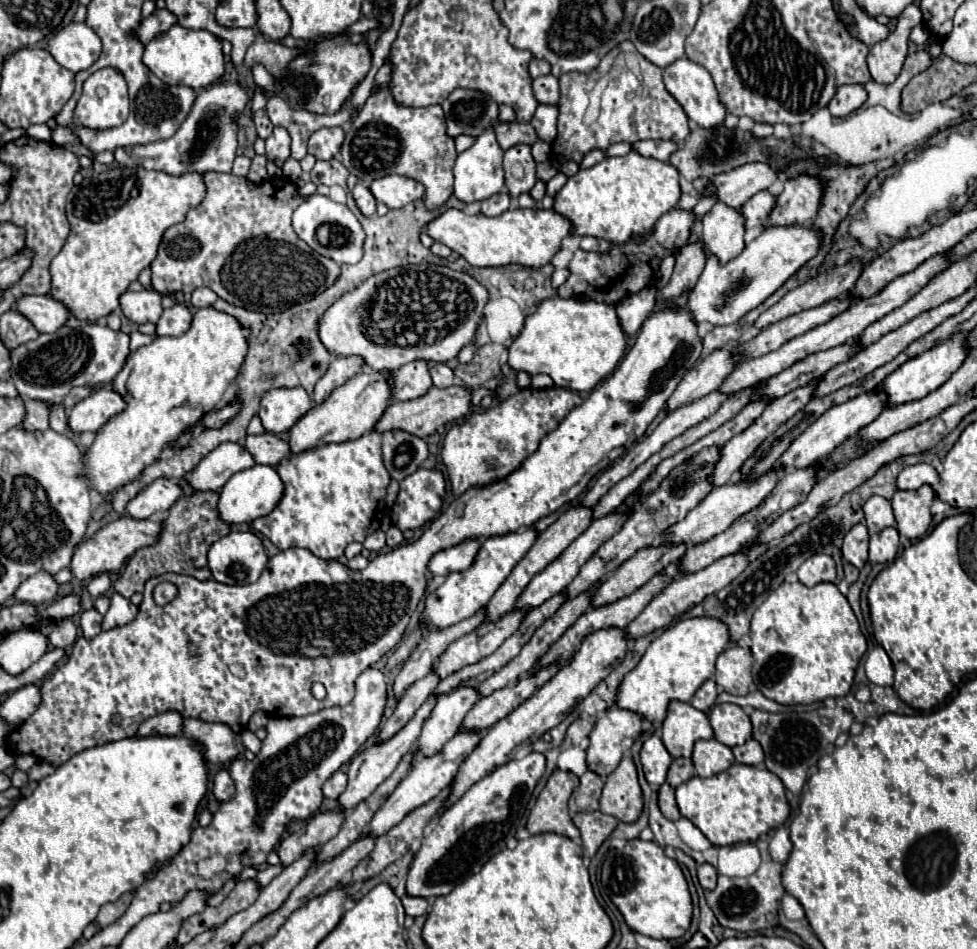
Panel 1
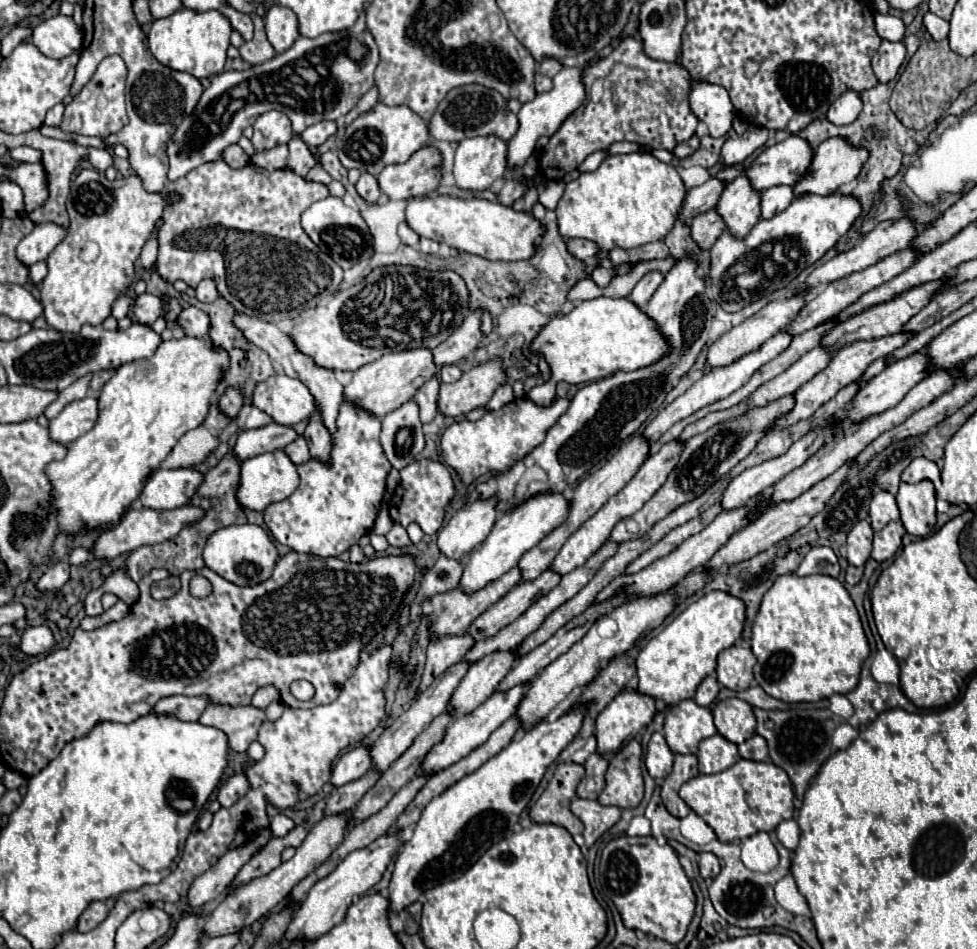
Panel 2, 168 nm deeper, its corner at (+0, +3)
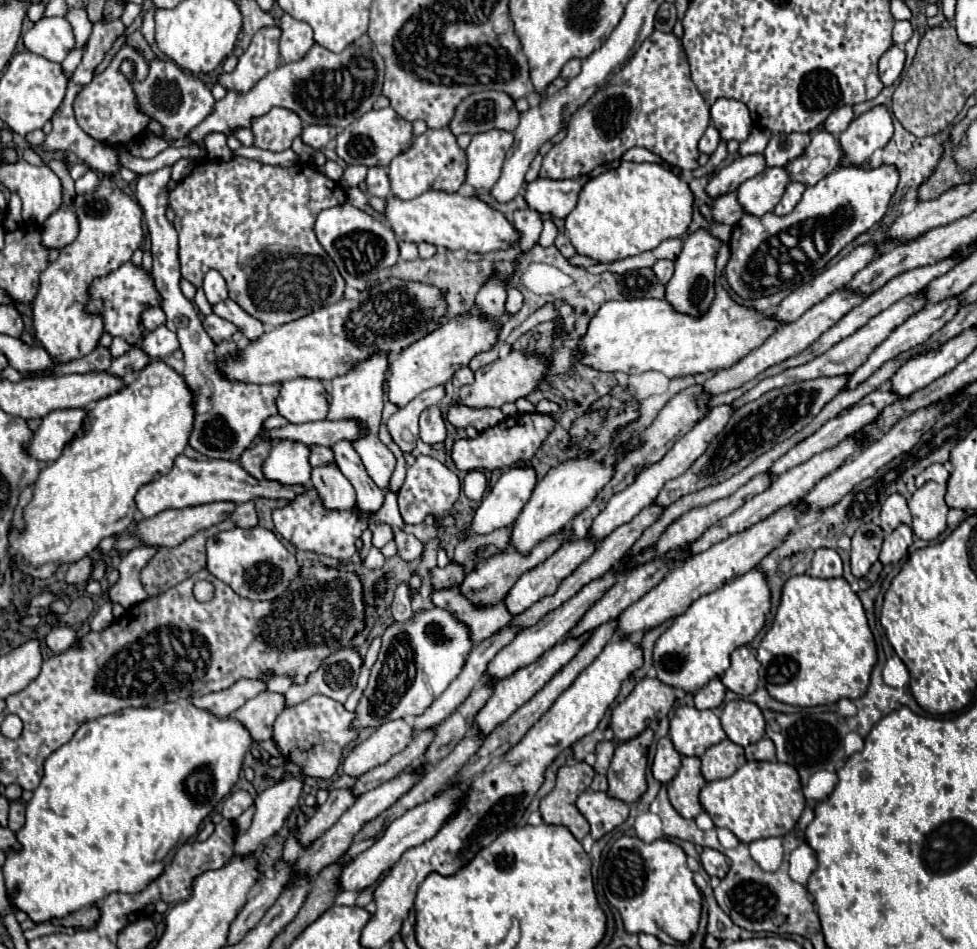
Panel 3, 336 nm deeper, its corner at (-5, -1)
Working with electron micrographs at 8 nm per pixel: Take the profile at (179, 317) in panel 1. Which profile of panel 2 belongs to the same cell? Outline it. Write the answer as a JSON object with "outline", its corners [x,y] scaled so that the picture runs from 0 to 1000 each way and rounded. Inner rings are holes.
{"outline":[[[191,323],[187,326],[187,330],[183,332],[183,342],[187,345],[187,351],[191,355],[212,355],[214,351],[214,345],[216,345],[216,338],[214,338],[214,332],[208,330],[206,326],[202,323]]]}

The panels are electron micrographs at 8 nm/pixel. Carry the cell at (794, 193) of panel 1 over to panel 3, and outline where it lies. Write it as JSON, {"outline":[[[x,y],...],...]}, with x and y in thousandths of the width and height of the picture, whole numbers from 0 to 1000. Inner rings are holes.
{"outline":[[[895,113],[888,119],[876,123],[866,138],[858,142],[864,168],[858,176],[886,174],[897,157],[905,157],[913,146],[913,125],[907,113]]]}

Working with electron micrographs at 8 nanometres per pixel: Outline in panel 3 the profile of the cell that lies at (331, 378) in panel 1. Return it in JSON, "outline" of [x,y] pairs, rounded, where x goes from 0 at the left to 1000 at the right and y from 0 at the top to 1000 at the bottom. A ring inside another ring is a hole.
{"outline":[[[342,488],[319,494],[319,511],[336,536],[358,536],[364,530],[362,513]]]}

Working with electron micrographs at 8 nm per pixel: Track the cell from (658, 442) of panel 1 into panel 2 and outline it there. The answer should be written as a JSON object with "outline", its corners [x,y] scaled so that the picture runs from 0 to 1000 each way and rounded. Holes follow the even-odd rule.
{"outline":[[[801,347],[801,349],[793,351],[785,361],[781,361],[775,370],[769,370],[769,372],[765,372],[763,376],[756,376],[754,380],[750,380],[750,383],[746,383],[746,385],[742,385],[742,387],[734,387],[734,389],[724,391],[724,393],[722,393],[715,401],[711,401],[699,416],[695,416],[689,425],[685,425],[683,429],[679,429],[679,431],[675,433],[675,437],[662,448],[660,460],[664,460],[666,465],[672,465],[689,446],[693,446],[693,444],[705,439],[707,435],[711,435],[713,431],[718,431],[718,429],[722,429],[722,427],[726,427],[726,425],[730,425],[730,423],[736,423],[736,420],[748,416],[750,412],[754,412],[758,406],[763,406],[763,404],[769,399],[769,395],[771,395],[779,385],[787,383],[787,380],[793,378],[799,370],[803,370],[803,368],[808,366],[810,357],[812,357],[812,353],[808,353],[808,351]]]}

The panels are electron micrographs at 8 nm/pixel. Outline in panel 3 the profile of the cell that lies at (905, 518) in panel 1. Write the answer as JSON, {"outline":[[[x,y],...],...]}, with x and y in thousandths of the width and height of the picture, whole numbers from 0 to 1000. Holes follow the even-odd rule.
{"outline":[[[956,507],[946,509],[929,528],[933,541],[933,560],[946,570],[956,570],[968,557],[970,532],[966,530],[968,513]]]}

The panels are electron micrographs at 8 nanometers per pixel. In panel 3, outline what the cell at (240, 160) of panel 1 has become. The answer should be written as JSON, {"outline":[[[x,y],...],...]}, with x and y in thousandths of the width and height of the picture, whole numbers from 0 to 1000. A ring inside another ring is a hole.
{"outline":[[[217,140],[215,144],[211,144],[211,159],[215,170],[235,170],[240,165],[227,140]]]}

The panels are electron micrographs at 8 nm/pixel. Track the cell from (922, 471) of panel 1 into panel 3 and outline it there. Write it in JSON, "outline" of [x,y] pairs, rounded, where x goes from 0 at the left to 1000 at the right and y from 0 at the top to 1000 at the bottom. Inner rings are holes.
{"outline":[[[956,488],[956,490],[948,492],[948,494],[946,494],[946,496],[944,496],[944,498],[938,503],[938,513],[946,511],[948,507],[958,507],[958,509],[966,511],[966,509],[968,509],[968,505],[970,505],[970,496],[966,494],[966,490]]]}

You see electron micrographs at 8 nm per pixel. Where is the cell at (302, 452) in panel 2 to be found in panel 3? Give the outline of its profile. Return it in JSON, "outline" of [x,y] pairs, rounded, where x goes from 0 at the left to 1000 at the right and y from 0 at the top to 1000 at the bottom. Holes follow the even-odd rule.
{"outline":[[[319,471],[317,473],[317,490],[319,492],[328,492],[342,486],[342,479],[338,477],[336,471]]]}

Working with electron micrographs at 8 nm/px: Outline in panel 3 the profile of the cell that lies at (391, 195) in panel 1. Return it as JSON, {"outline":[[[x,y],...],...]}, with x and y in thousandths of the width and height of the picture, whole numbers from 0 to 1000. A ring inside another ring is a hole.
{"outline":[[[459,134],[438,136],[434,142],[424,146],[424,153],[416,161],[411,161],[411,165],[405,165],[397,174],[399,197],[407,210],[424,210],[440,199],[465,203],[475,193],[475,187],[477,187],[477,163],[469,155],[467,144],[461,140]]]}

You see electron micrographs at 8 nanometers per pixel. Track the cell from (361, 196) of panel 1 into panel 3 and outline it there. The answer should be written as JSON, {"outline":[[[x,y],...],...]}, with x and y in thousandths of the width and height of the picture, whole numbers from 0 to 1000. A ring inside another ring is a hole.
{"outline":[[[379,176],[377,184],[375,184],[375,197],[377,203],[383,208],[395,208],[399,203],[399,193],[397,193],[397,184],[391,176]]]}

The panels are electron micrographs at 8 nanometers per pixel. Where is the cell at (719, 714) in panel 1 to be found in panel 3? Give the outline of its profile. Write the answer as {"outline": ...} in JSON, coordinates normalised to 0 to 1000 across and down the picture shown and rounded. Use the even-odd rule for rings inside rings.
{"outline":[[[753,737],[739,749],[739,766],[747,781],[766,787],[782,777],[782,753],[770,739]]]}

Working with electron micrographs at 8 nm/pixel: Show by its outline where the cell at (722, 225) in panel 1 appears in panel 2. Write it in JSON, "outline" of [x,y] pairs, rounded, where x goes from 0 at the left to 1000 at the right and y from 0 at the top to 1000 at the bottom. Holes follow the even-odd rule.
{"outline":[[[754,187],[744,195],[736,214],[736,227],[752,250],[763,250],[779,229],[779,201],[767,195],[765,187]]]}

